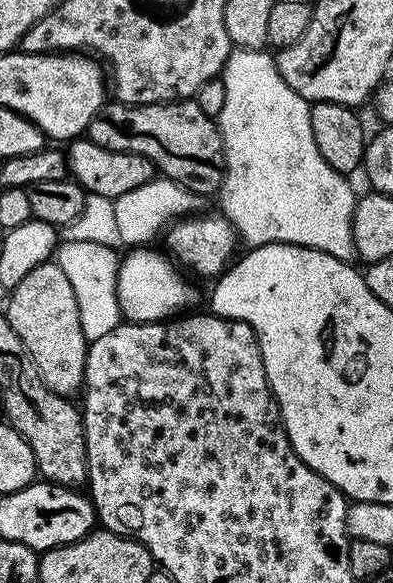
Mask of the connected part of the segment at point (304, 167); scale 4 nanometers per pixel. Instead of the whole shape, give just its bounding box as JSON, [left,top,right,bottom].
[217,64,357,259]

